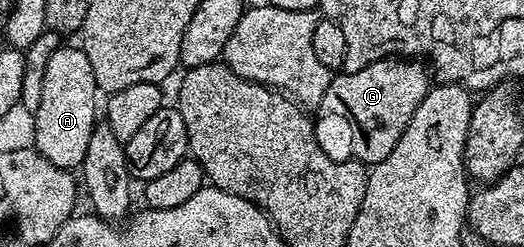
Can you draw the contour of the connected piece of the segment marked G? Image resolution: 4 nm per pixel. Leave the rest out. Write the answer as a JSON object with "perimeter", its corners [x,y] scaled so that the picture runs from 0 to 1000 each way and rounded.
{"perimeter":[[[756,227],[731,235],[727,251],[706,259],[683,291],[643,296],[630,324],[630,356],[622,356],[622,372],[615,389],[607,457],[622,506],[634,510],[637,538],[651,543],[664,571],[664,591],[672,603],[670,636],[677,652],[716,664],[737,648],[737,632],[744,632],[744,615],[752,615],[752,583],[760,583],[760,551],[767,551],[767,534],[775,534],[775,502],[782,502],[782,470],[790,470],[790,437],[798,437],[798,421],[805,421],[819,360],[821,300],[807,247],[765,243]]]}

